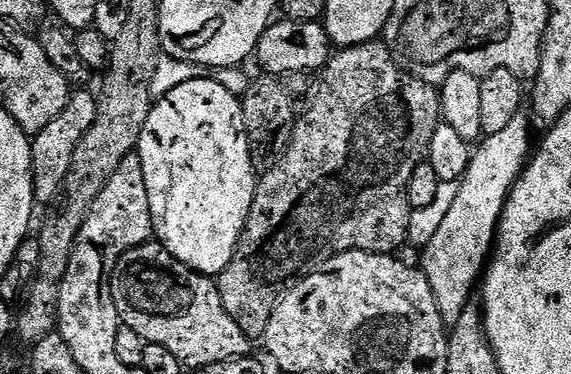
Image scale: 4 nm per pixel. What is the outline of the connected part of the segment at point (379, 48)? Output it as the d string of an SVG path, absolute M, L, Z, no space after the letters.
M377 40L337 49L329 58L327 66L324 67L322 77L318 82L314 104L297 117L292 128L292 138L288 141L283 156L269 170L265 170L259 175L256 195L244 225L244 231L236 245L234 256L230 260L230 264L226 264L226 268L218 276L220 295L226 312L232 317L234 324L238 324L238 328L242 328L242 332L253 340L263 339L266 324L270 324L270 316L274 312L274 308L289 289L295 286L299 279L308 278L336 254L344 254L348 250L365 250L371 254L395 255L396 249L407 243L410 216L413 212L412 206L408 203L410 176L414 176L414 168L418 168L418 164L427 159L430 140L434 140L434 132L442 122L440 95L437 87L413 78L411 73L405 72L401 63L392 57L383 41Z

